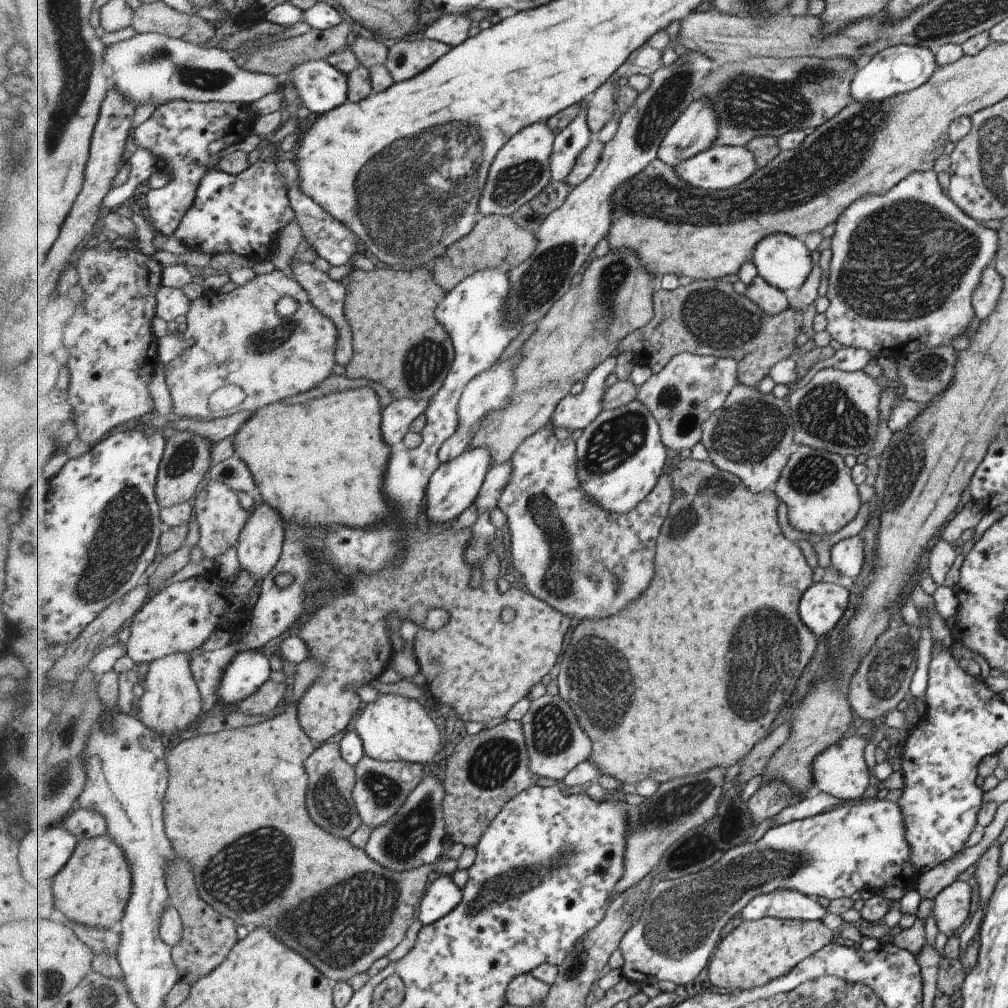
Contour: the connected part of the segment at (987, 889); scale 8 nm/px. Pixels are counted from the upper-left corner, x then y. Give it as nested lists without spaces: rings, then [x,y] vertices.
[[[995,840],[976,862],[977,868],[975,868],[975,872],[972,875],[975,877],[979,888],[979,905],[986,904],[990,894],[993,892],[996,880],[999,878],[1001,873],[998,866],[999,855],[1000,848]]]

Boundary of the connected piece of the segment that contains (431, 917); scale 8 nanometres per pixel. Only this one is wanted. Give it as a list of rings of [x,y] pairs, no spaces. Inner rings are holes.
[[[441,875],[435,879],[426,892],[425,898],[419,905],[419,920],[425,925],[451,914],[463,900],[463,888],[459,888],[449,875]]]

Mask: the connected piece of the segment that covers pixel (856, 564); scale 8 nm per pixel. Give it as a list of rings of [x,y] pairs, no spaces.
[[[857,534],[839,539],[829,549],[831,566],[827,567],[836,577],[849,576],[852,580],[857,576],[862,560],[861,538]]]

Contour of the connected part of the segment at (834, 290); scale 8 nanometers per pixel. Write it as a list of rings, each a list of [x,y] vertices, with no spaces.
[[[933,170],[915,171],[900,180],[893,188],[883,194],[870,194],[866,197],[855,200],[842,216],[833,223],[833,235],[830,236],[831,251],[828,291],[826,297],[829,306],[825,310],[827,325],[825,332],[833,339],[837,340],[843,347],[853,347],[865,349],[872,358],[879,356],[887,357],[895,361],[904,359],[909,353],[920,351],[924,348],[940,347],[941,345],[950,346],[953,338],[965,335],[965,329],[969,322],[973,320],[974,310],[971,304],[971,295],[974,288],[980,282],[982,272],[988,263],[992,264],[998,248],[998,236],[995,229],[985,228],[979,221],[967,216],[937,184],[937,175]]]

